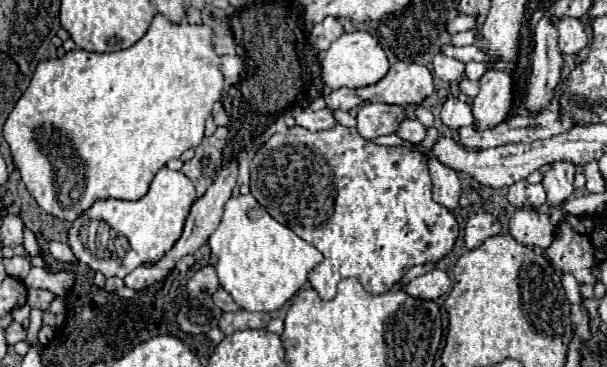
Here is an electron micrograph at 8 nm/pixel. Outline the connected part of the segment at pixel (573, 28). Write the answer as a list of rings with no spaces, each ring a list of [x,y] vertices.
[[[562,18],[556,22],[560,34],[560,52],[562,54],[578,54],[588,46],[588,36],[578,18]]]

